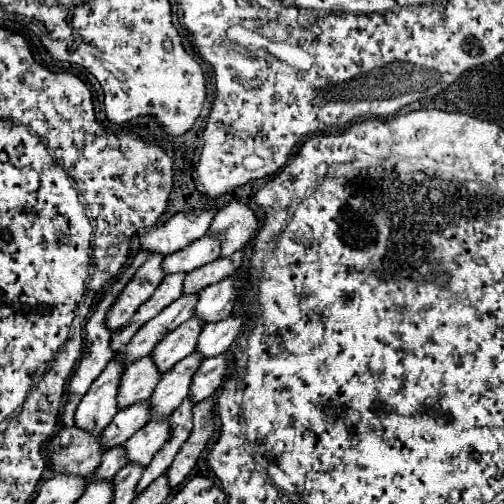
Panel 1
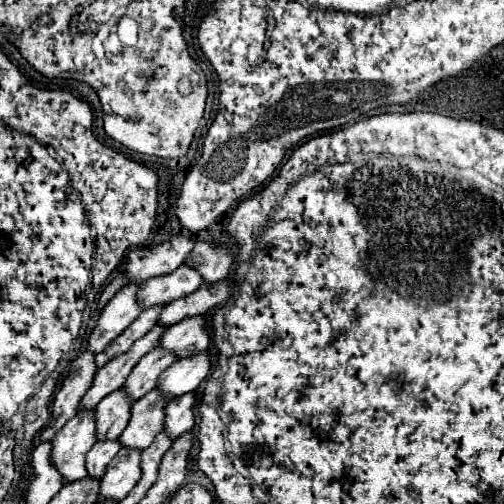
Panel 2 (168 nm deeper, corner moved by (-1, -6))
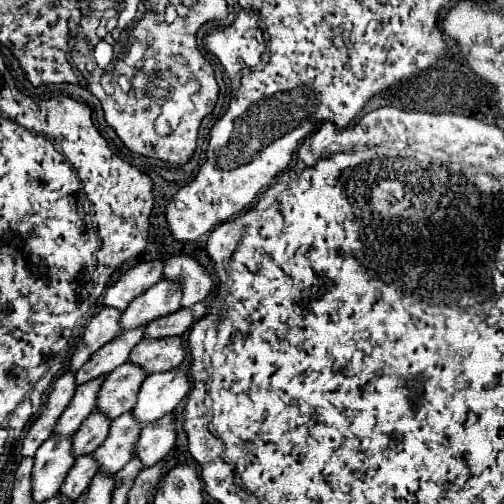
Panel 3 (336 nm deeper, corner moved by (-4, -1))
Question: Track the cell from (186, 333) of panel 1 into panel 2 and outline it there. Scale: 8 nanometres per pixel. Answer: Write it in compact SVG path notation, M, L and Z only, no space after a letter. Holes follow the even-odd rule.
M161 347L151 349L129 373L129 377L123 383L123 391L131 401L141 399L145 393L149 393L155 387L155 381L159 373L163 373L171 363L175 361L173 353L167 353Z

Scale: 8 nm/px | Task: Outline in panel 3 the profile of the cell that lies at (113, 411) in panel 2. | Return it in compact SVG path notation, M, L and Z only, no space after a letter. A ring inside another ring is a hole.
M100 410L92 412L88 420L82 422L82 426L76 430L76 434L72 436L74 440L74 454L88 454L94 452L100 442L104 442L104 438L108 438L108 430L110 430L112 420L108 416L104 416Z

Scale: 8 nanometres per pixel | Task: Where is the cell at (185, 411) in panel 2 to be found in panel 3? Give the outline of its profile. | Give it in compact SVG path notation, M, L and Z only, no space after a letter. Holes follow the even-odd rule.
M170 412L142 428L140 440L136 442L136 456L142 458L144 466L152 466L162 460L176 442L176 414Z

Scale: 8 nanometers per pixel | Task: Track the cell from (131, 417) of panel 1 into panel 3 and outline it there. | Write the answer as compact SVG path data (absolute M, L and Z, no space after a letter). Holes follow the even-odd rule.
M82 454L76 458L76 464L72 466L72 470L68 472L64 486L60 488L60 492L64 496L68 496L70 500L80 498L80 494L90 486L92 476L98 472L100 464L92 454Z

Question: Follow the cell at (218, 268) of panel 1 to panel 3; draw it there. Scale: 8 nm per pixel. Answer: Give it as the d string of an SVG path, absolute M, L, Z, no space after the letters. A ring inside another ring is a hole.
M198 302L190 308L180 308L174 314L160 316L146 326L144 338L166 338L166 336L182 336L186 334L204 314L208 312L208 306L204 302Z

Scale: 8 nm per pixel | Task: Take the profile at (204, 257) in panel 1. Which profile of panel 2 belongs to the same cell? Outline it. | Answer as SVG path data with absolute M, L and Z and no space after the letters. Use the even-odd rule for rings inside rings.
M179 267L177 271L149 279L137 293L139 307L145 311L155 305L169 305L173 299L181 299L193 291L197 291L201 285L201 275L193 271L191 267Z

